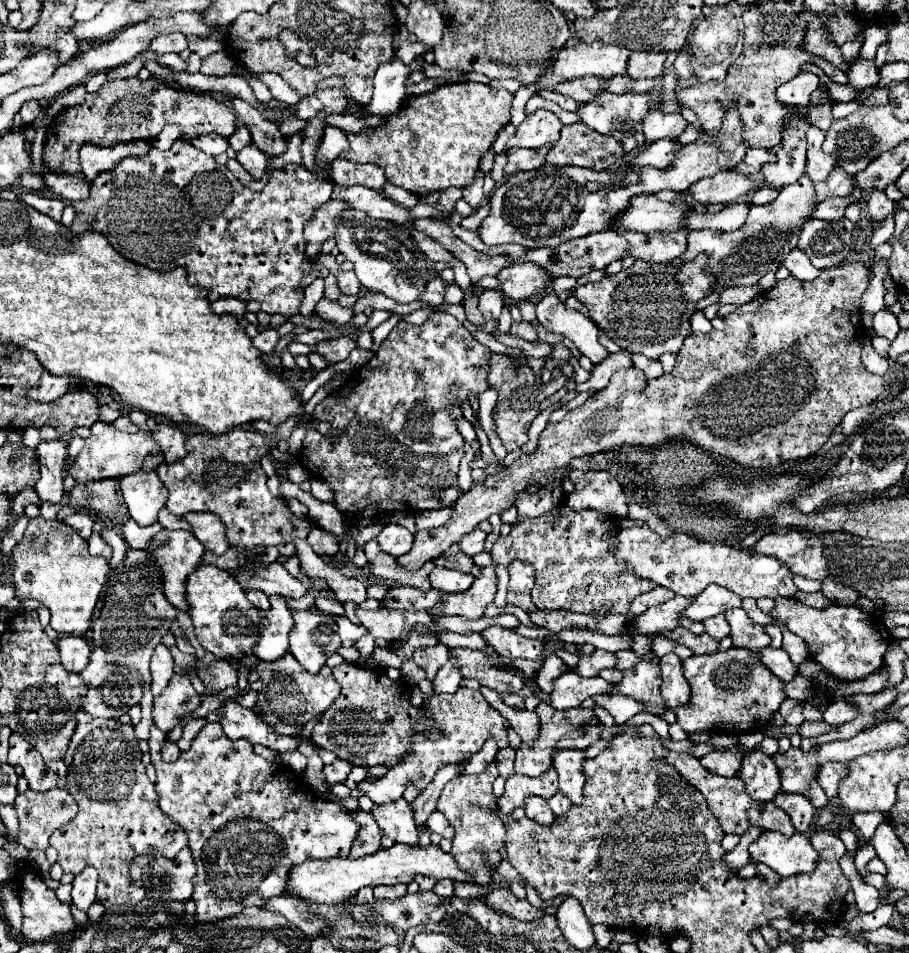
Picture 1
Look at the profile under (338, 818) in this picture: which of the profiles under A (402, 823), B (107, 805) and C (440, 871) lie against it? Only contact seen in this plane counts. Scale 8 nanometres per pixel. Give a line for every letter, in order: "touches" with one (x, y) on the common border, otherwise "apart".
A: apart
B: touches (170, 816)
C: touches (308, 860)

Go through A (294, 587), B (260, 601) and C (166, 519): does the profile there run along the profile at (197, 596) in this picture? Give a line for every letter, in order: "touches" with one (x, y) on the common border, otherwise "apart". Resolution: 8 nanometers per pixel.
A: touches (238, 582)
B: touches (251, 602)
C: apart

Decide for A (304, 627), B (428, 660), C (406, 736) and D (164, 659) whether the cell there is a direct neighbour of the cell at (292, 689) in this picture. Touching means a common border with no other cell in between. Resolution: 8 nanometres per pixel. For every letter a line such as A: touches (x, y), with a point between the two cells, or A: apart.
A: touches (303, 666)
B: apart
C: touches (337, 695)
D: apart

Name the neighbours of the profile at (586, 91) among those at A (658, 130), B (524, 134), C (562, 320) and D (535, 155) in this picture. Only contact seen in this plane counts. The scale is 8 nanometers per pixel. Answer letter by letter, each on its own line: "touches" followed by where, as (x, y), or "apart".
A: apart
B: apart
C: apart
D: apart

